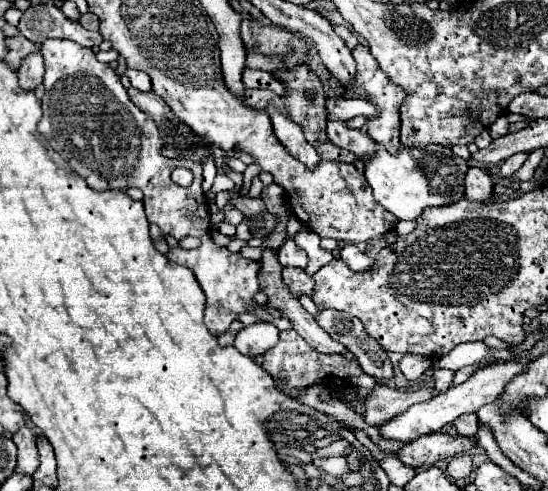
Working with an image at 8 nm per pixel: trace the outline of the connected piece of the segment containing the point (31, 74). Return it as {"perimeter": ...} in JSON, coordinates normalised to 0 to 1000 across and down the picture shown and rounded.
{"perimeter":[[[55,108],[33,145],[33,165],[44,185],[62,185],[80,157],[80,120],[77,108]]]}

